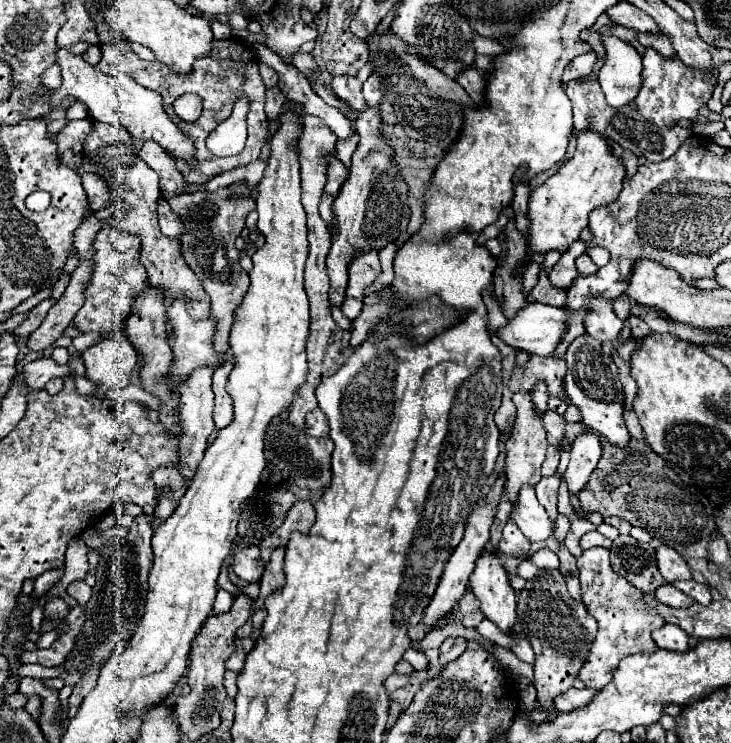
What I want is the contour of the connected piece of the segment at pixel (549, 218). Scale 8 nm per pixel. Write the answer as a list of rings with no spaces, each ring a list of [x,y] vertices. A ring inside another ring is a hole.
[[[579,132],[575,156],[561,164],[561,168],[545,184],[531,192],[527,212],[529,254],[547,254],[551,250],[561,254],[567,252],[569,246],[579,240],[581,230],[589,224],[589,212],[601,206],[609,206],[619,198],[623,178],[625,168],[621,160],[613,156],[609,142],[599,132]]]

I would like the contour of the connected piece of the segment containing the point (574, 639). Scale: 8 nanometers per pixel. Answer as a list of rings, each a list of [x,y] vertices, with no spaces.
[[[539,570],[535,578],[527,580],[517,600],[517,622],[535,652],[535,688],[543,710],[533,712],[533,720],[539,724],[539,720],[547,720],[547,710],[553,710],[551,700],[577,680],[577,672],[595,640],[597,624],[585,604],[569,596],[559,570]]]

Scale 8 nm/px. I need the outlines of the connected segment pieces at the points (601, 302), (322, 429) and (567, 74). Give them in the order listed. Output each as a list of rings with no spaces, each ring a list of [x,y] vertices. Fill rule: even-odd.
[[[601,296],[589,298],[587,316],[585,316],[585,330],[589,336],[597,338],[599,342],[611,342],[617,338],[623,322],[613,312],[613,302]]]
[[[315,408],[315,410],[307,416],[305,424],[307,424],[307,432],[309,432],[311,436],[315,436],[315,438],[319,438],[319,436],[327,436],[327,434],[329,434],[327,418],[325,418],[325,414],[323,414],[319,408]]]
[[[587,52],[587,54],[581,54],[581,56],[575,56],[571,66],[565,68],[563,72],[563,84],[567,84],[569,80],[575,80],[575,78],[583,78],[583,76],[589,76],[593,72],[593,64],[595,64],[597,56],[595,52]]]

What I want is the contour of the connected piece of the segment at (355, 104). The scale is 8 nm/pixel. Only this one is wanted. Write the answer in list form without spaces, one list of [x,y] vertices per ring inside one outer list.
[[[335,76],[331,80],[333,92],[357,112],[363,112],[367,108],[367,102],[365,102],[365,98],[361,94],[361,86],[363,86],[361,80],[355,78],[355,76]]]

